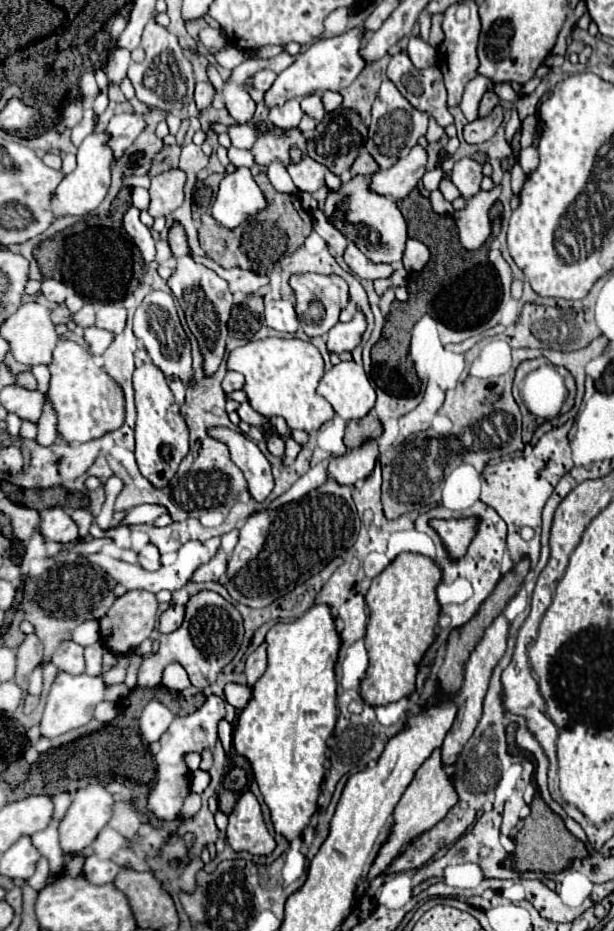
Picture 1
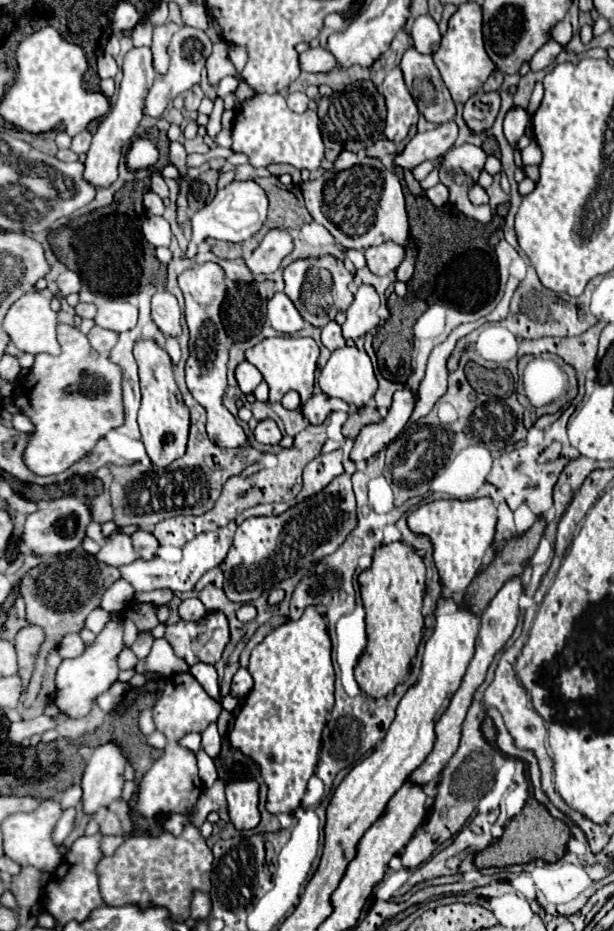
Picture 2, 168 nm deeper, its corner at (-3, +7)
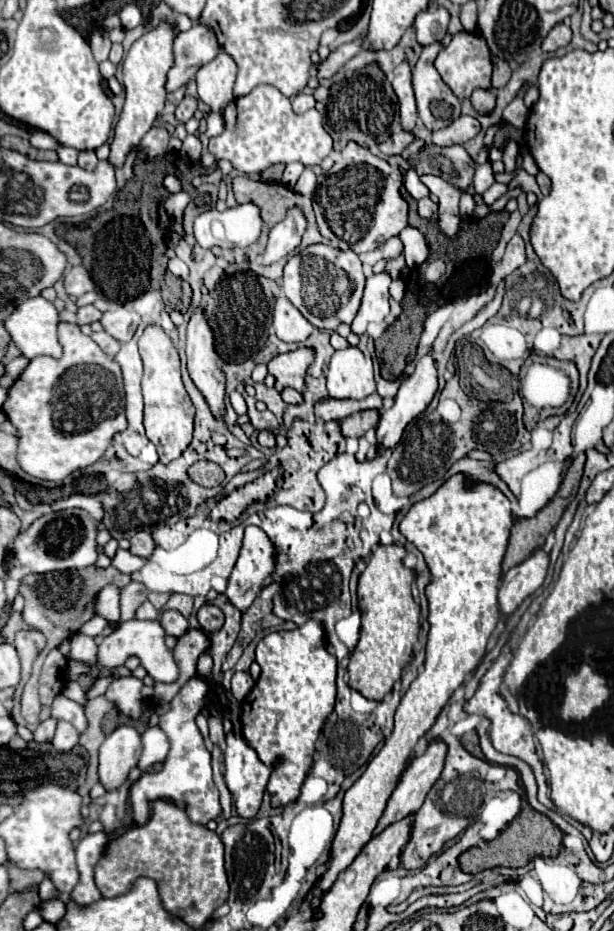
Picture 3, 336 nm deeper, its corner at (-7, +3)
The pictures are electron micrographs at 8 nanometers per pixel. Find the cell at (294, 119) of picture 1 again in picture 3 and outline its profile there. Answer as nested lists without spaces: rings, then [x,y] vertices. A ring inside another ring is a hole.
[[[306,91],[306,93],[298,93],[294,99],[292,99],[292,107],[294,107],[294,111],[296,113],[306,113],[308,109],[312,109],[314,107],[314,97]]]

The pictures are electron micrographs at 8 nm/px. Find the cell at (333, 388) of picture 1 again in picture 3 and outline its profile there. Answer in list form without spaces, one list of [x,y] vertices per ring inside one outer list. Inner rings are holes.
[[[358,347],[336,351],[328,363],[326,387],[332,399],[364,399],[376,391],[372,359]]]

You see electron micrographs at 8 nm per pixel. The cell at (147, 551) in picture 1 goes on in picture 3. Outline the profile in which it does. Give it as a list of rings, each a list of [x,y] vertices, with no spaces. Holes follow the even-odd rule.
[[[138,531],[138,533],[130,539],[130,551],[132,551],[134,555],[138,555],[138,557],[150,557],[152,551],[154,551],[154,547],[156,547],[156,543],[154,543],[152,535],[146,533],[146,531]]]

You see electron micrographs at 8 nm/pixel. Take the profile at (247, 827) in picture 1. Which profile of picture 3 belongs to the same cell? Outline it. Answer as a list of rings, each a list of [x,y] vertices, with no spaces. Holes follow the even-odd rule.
[[[230,731],[226,735],[226,749],[224,749],[224,779],[234,797],[236,811],[240,817],[244,817],[244,819],[256,817],[268,777],[270,777],[270,767],[260,763],[260,757],[256,755],[256,751],[252,751],[252,747],[248,747],[248,743],[244,743],[244,737],[240,733]]]

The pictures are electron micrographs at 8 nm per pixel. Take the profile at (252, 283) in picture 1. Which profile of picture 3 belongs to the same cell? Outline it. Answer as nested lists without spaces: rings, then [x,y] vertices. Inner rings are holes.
[[[290,207],[286,211],[286,217],[280,223],[276,223],[270,231],[268,245],[262,255],[264,265],[270,265],[270,263],[282,259],[284,255],[288,255],[290,251],[294,251],[300,245],[304,231],[306,231],[306,217],[304,217],[302,209]]]

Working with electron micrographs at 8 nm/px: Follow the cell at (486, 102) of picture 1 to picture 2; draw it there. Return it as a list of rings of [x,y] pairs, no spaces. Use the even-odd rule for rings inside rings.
[[[496,69],[496,71],[486,79],[486,83],[484,83],[484,91],[486,91],[486,93],[490,93],[490,91],[498,91],[498,89],[502,87],[502,79],[504,79],[504,73]]]

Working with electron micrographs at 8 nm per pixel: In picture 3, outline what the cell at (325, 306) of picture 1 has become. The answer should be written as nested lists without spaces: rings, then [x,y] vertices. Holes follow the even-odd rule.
[[[316,243],[300,249],[300,253],[288,259],[284,267],[282,291],[314,327],[334,331],[340,323],[352,323],[356,317],[364,281],[366,277],[362,273],[362,263],[354,251],[334,251],[328,245]]]

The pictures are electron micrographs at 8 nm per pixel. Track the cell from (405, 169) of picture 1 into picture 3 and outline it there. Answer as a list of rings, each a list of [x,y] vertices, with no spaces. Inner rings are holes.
[[[460,115],[452,125],[448,125],[446,129],[434,131],[432,133],[432,143],[446,147],[446,145],[462,145],[466,141],[470,141],[476,133],[480,133],[480,121],[472,115]]]

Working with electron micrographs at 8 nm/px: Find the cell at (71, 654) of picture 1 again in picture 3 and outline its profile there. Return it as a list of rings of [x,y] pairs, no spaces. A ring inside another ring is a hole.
[[[76,633],[72,637],[72,649],[70,649],[68,659],[84,663],[86,667],[96,665],[96,659],[98,659],[98,645],[96,645],[96,641],[92,637],[88,637],[88,635]]]

